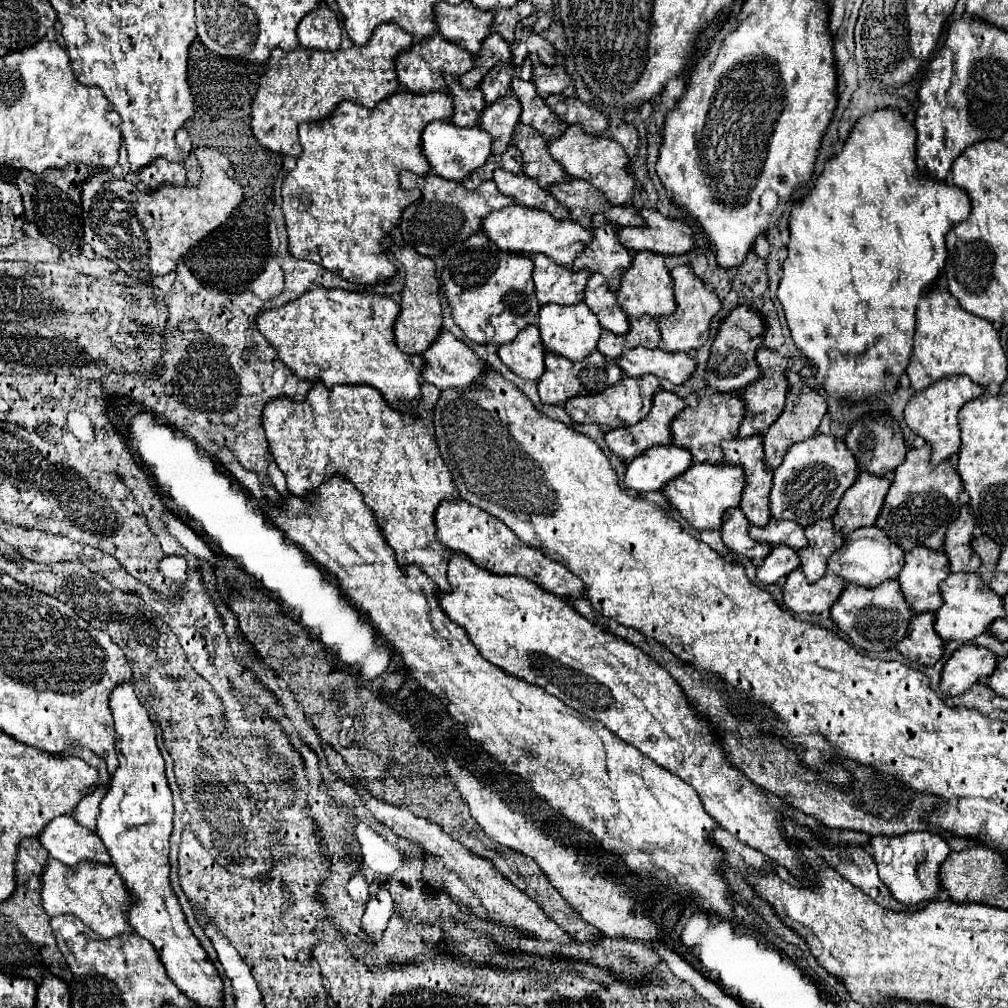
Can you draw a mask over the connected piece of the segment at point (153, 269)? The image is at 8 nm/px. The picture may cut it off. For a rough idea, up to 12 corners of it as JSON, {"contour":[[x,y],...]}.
{"contour":[[197,149],[201,185],[83,183],[85,243],[137,281],[177,261],[243,201]]}

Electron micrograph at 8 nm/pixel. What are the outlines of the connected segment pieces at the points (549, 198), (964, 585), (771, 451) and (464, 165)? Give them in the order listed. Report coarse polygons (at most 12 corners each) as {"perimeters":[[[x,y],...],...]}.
{"perimeters":[[[497,169],[493,181],[515,203],[569,219],[547,189],[523,173]],[[951,573],[935,613],[943,641],[973,641],[1003,617],[979,573]],[[789,371],[783,415],[763,435],[777,469],[787,449],[817,433],[827,401]],[[433,121],[423,153],[433,173],[463,181],[491,155],[491,135]]]}

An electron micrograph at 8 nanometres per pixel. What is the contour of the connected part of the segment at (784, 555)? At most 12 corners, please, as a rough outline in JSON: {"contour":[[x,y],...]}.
{"contour":[[773,547],[757,569],[757,579],[777,583],[797,567],[797,553]]}

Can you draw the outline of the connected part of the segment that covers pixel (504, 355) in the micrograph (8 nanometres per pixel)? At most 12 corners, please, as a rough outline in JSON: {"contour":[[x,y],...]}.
{"contour":[[527,325],[501,345],[501,361],[521,379],[545,371],[537,325]]}

